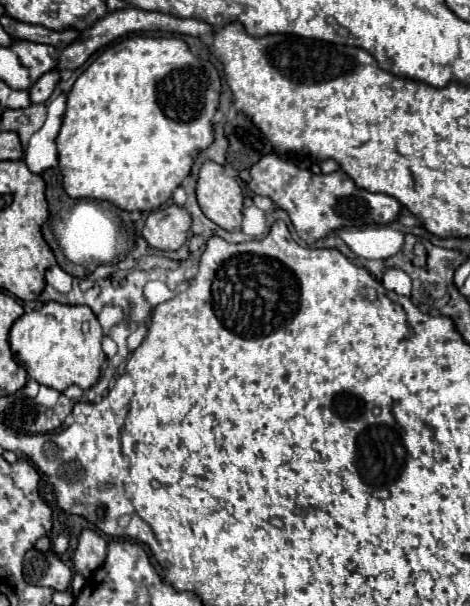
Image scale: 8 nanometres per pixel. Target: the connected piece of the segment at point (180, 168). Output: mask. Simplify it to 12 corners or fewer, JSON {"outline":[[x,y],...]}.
{"outline":[[125,38],[77,78],[63,188],[165,204],[213,142],[217,68]]}

